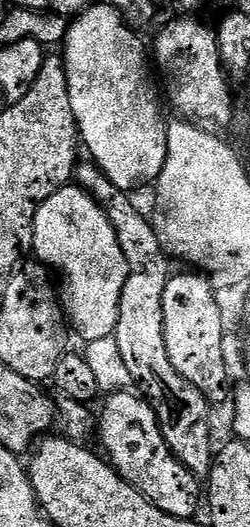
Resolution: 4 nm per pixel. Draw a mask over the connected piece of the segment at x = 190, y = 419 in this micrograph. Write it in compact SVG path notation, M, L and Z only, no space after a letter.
M92 160L81 161L74 171L75 181L81 190L87 190L97 202L104 208L114 232L118 236L118 244L126 256L128 265L128 275L126 284L122 288L122 300L120 301L120 311L118 312L118 324L114 335L118 344L118 352L122 360L126 360L126 368L130 368L130 376L133 383L138 387L139 393L152 406L152 411L156 414L156 419L160 425L162 436L174 452L176 459L184 465L192 475L198 479L207 479L208 473L212 470L212 460L214 457L214 441L211 430L208 427L208 411L210 409L209 395L202 393L194 384L187 382L170 364L170 356L166 352L166 336L162 328L162 296L166 292L166 284L170 277L168 270L169 255L162 245L162 239L155 225L151 226L146 219L140 215L140 210L131 202L129 195L119 190L110 182L107 176L100 170L96 162Z

